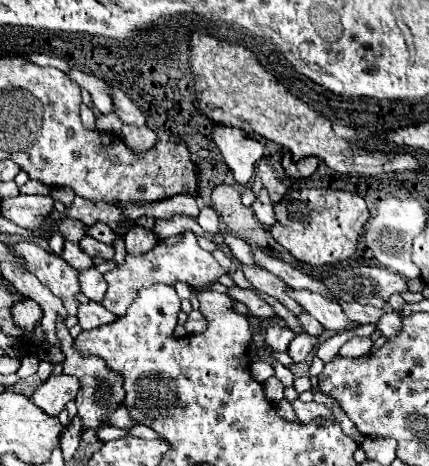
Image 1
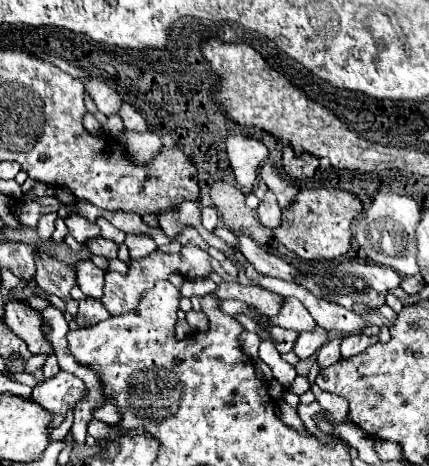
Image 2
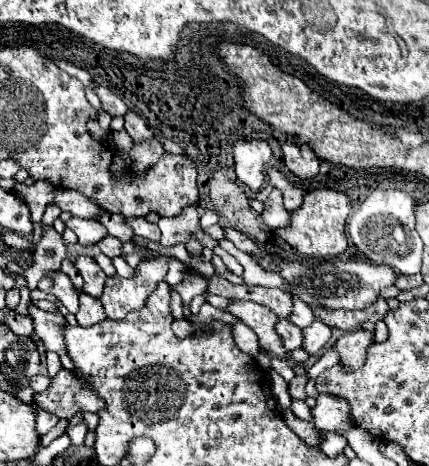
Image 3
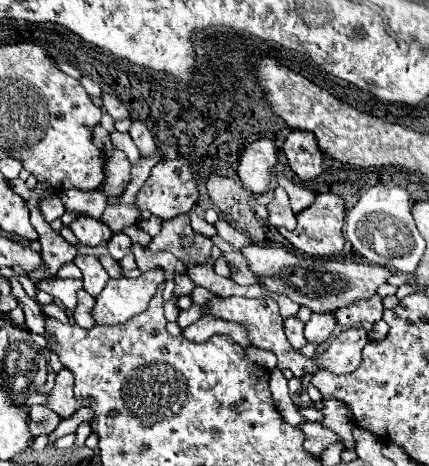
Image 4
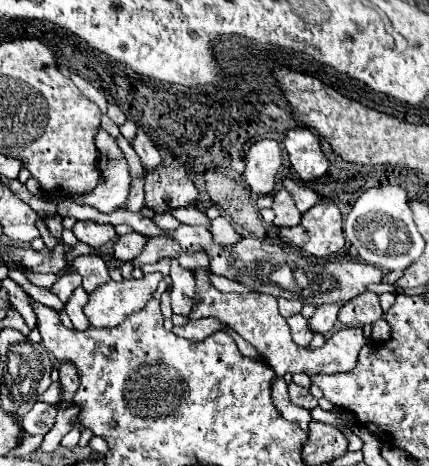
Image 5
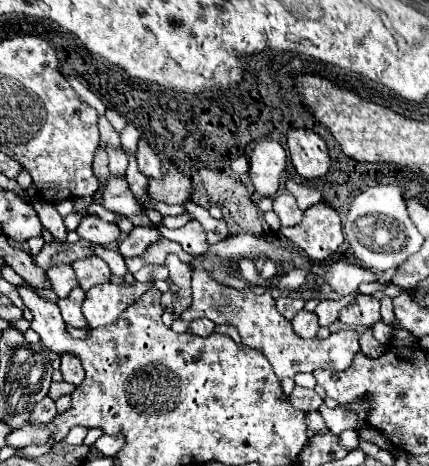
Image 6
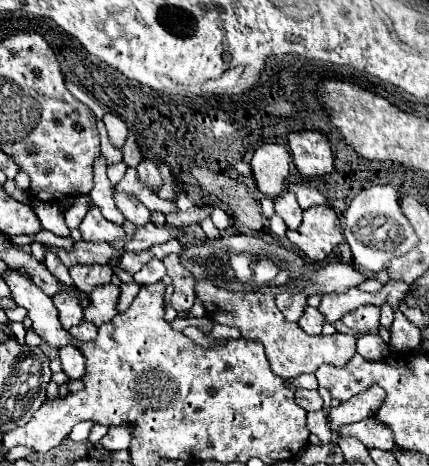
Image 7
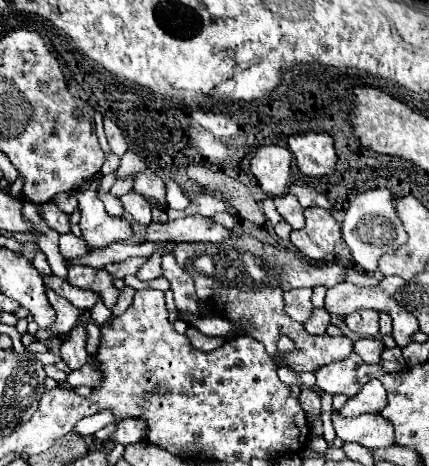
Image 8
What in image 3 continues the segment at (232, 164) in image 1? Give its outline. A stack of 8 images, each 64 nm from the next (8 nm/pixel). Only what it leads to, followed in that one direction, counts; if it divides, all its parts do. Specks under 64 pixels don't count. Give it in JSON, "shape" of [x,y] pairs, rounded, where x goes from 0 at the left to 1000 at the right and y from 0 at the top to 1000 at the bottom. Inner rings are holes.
{"shape":[[[555,300],[545,309],[550,378],[587,412],[601,412],[620,386],[620,356],[634,343],[634,318],[620,300]]]}

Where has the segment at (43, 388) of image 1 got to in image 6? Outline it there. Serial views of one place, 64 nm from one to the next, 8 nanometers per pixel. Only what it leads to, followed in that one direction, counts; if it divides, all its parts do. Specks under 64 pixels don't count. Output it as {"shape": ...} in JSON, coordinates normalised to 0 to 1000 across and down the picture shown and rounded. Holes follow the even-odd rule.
{"shape":[[[140,764],[140,777],[145,777],[140,798],[149,815],[182,828],[196,815],[196,790],[186,790],[186,773],[177,773],[172,764]]]}

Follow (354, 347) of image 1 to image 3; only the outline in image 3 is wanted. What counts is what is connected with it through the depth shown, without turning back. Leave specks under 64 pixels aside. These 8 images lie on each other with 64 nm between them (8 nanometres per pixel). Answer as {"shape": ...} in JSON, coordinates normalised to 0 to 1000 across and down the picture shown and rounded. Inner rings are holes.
{"shape":[[[821,708],[821,712],[807,712],[797,717],[779,747],[783,755],[793,760],[793,785],[802,794],[830,794],[844,785],[848,777],[848,760],[853,760],[853,747],[867,738],[867,712],[853,712],[853,708]]]}

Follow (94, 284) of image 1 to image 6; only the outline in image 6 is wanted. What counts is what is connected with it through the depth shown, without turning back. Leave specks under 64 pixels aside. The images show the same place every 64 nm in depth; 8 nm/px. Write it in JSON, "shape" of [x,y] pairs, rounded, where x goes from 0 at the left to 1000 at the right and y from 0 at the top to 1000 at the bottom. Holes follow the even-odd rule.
{"shape":[[[228,549],[177,558],[177,567],[168,567],[168,575],[172,575],[182,609],[186,609],[186,618],[196,627],[205,627],[210,618],[219,618],[224,609],[238,609],[238,605],[256,601],[256,575]]]}

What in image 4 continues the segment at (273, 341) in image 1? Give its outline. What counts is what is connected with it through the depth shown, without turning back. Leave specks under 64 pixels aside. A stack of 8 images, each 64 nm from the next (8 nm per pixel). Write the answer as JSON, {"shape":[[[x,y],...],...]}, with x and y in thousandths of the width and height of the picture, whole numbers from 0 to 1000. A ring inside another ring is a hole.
{"shape":[[[681,678],[681,682],[662,687],[662,704],[667,704],[667,721],[671,721],[676,738],[690,751],[699,751],[713,738],[713,730],[709,730],[709,691],[699,682]]]}

